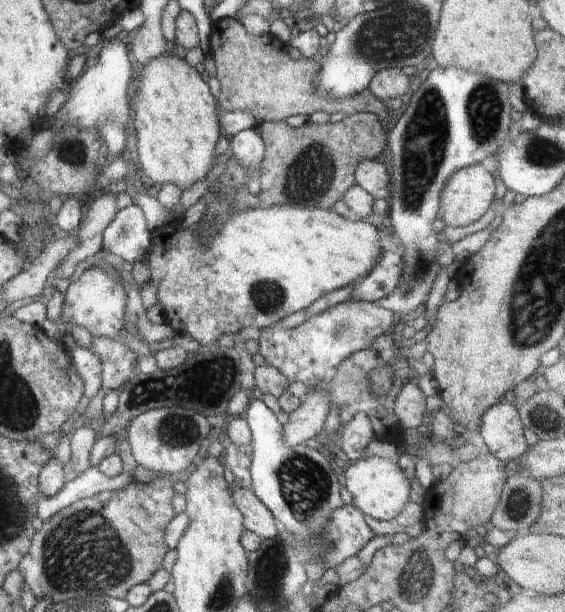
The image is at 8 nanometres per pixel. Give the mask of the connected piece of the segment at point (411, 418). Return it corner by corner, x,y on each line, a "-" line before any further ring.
406,382
396,396
393,406
399,426
406,430
414,430
426,422
426,399
427,396
417,384

